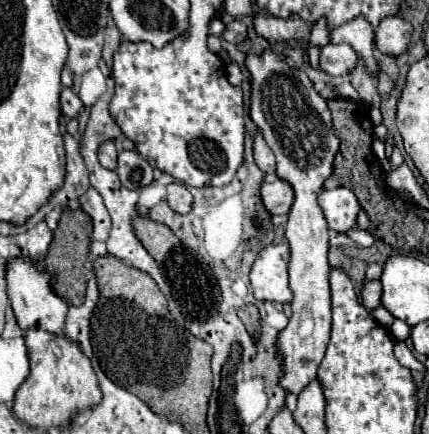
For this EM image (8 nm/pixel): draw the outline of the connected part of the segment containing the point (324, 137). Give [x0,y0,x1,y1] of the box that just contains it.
[245,47,339,395]

